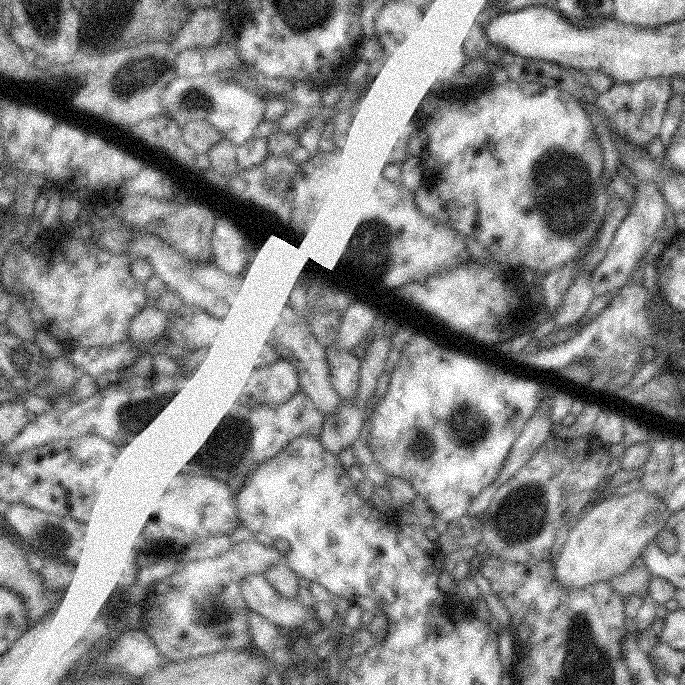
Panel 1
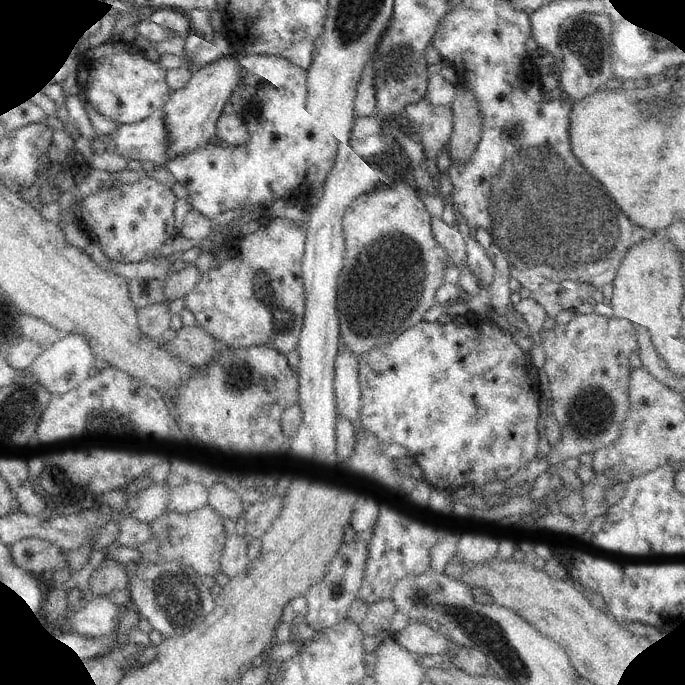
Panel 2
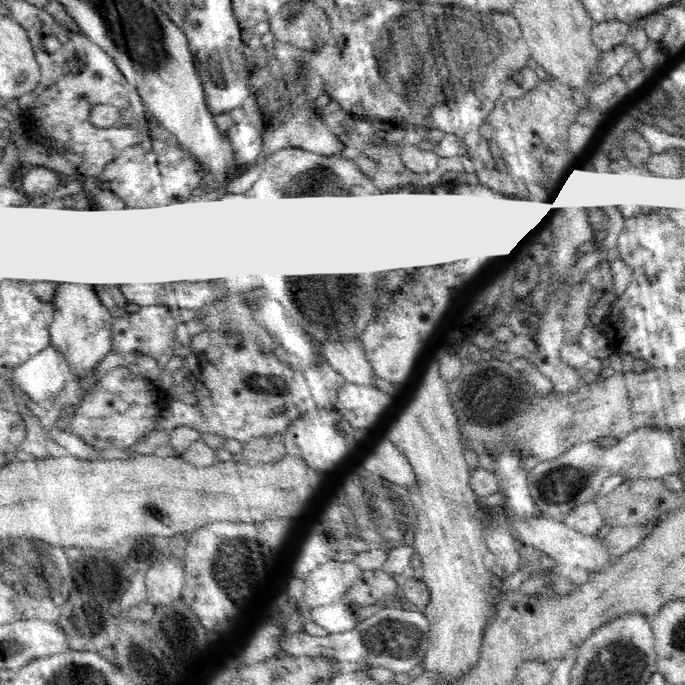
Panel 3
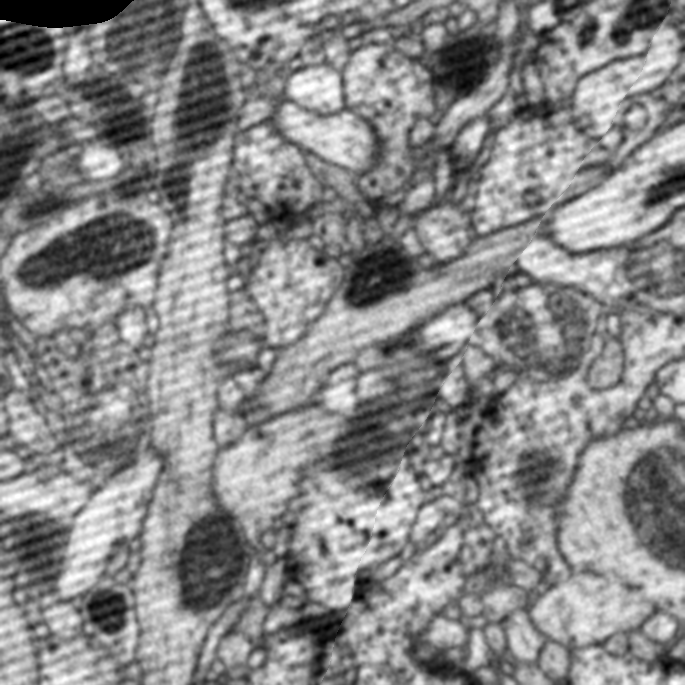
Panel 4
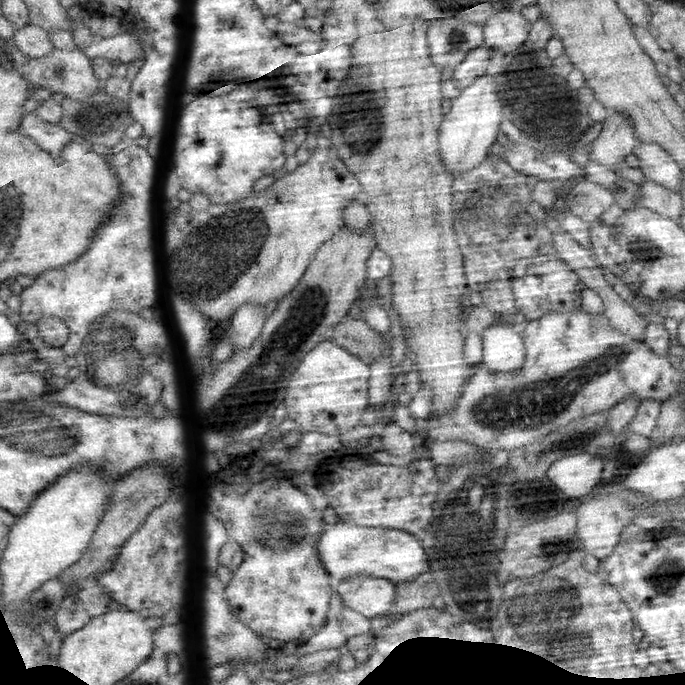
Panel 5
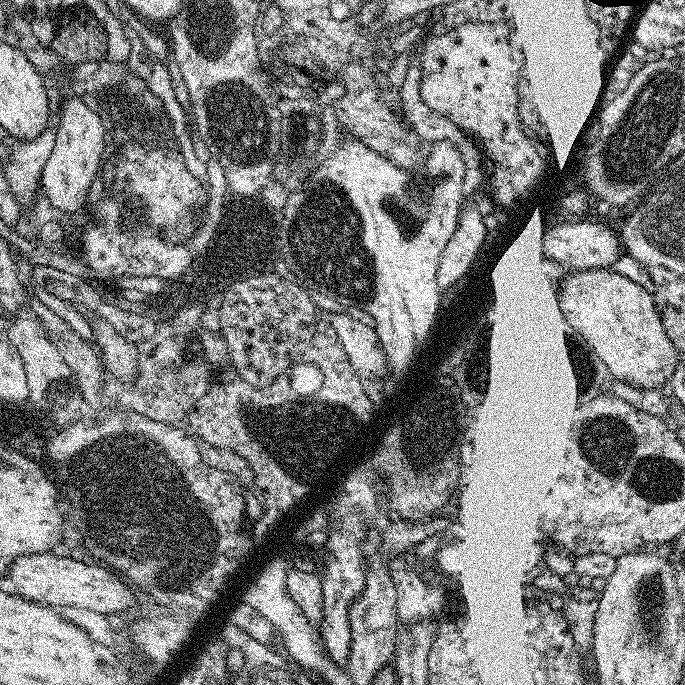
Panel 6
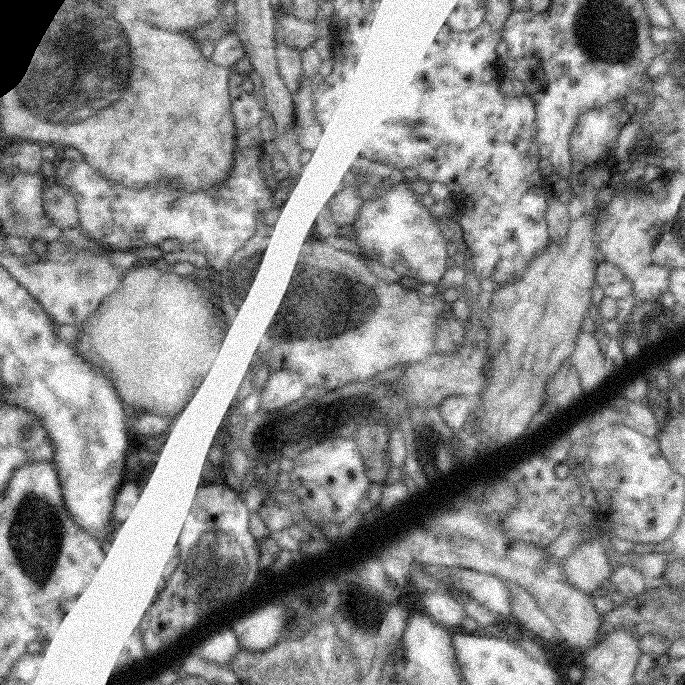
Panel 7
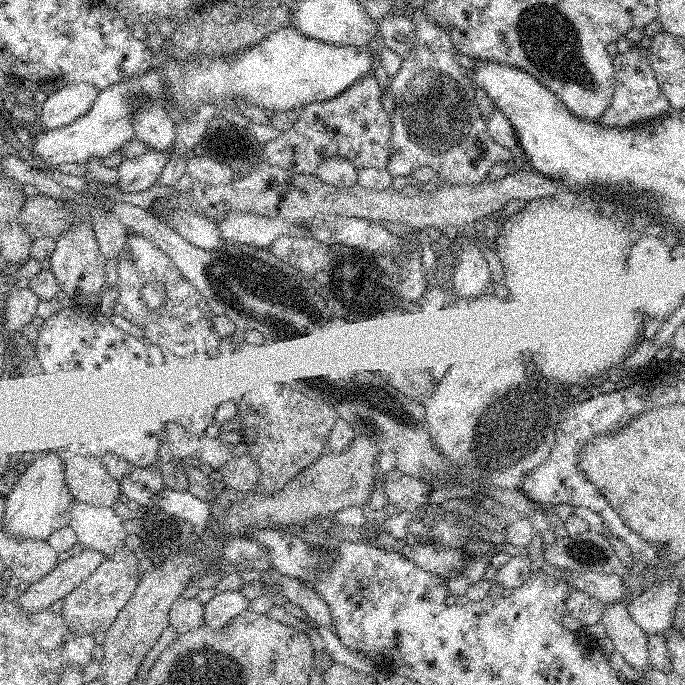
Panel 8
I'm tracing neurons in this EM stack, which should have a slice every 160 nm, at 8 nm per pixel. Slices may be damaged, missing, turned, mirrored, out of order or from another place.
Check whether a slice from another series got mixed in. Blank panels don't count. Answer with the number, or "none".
6

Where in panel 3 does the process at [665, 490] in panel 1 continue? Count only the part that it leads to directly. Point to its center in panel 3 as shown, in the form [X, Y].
[411, 64]

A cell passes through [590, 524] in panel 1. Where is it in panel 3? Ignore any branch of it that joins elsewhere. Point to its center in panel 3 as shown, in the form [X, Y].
[555, 25]

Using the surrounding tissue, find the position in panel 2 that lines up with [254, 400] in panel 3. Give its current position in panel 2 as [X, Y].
[247, 306]

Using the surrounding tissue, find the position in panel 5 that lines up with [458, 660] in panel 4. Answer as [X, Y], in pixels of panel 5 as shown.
[128, 26]

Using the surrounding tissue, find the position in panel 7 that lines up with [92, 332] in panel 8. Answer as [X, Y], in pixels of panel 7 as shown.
[616, 498]

